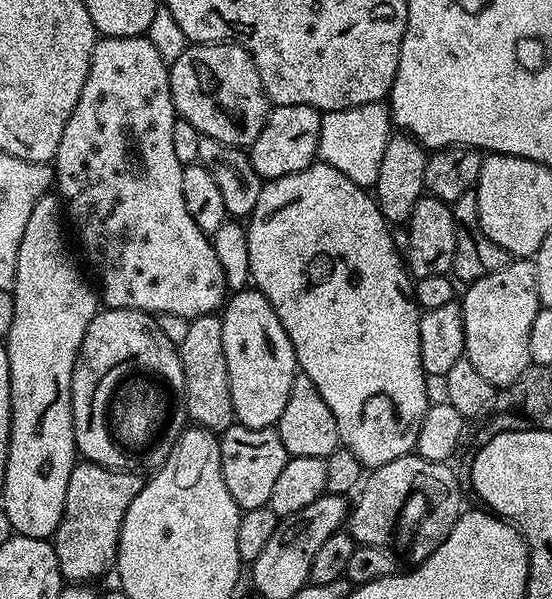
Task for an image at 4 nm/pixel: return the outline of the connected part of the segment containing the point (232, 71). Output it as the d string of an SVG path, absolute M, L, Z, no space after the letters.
M232 42L225 43L196 43L187 46L187 51L182 51L175 57L174 63L169 64L170 69L170 92L172 93L172 101L174 102L174 110L181 118L187 119L190 124L198 130L199 135L212 137L216 141L220 141L224 145L229 147L240 147L248 149L256 141L256 137L260 133L260 129L266 123L266 116L268 114L268 100L266 97L266 91L262 88L262 82L260 81L260 73L258 67L254 63L254 58L248 54L243 47L239 47L238 44Z

